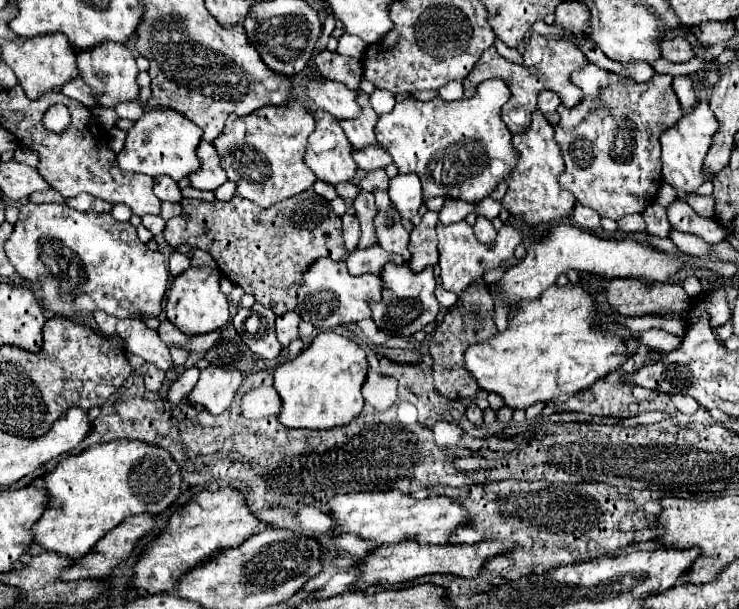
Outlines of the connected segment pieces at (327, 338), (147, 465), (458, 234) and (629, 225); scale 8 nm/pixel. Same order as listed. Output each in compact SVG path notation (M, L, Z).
M320 332L300 356L290 362L284 362L274 372L274 388L282 398L282 412L278 420L288 428L310 428L310 430L330 430L336 426L350 424L356 416L360 416L364 398L362 398L362 384L368 374L368 362L364 350L346 336L336 332Z
M114 440L104 444L94 444L78 456L64 458L52 472L42 476L48 494L48 506L42 518L34 524L34 542L48 552L68 556L70 560L80 560L90 552L90 548L124 518L134 514L162 514L180 494L180 466L172 456L156 446L136 440Z
M464 220L456 222L456 224L448 224L436 226L436 234L438 234L438 252L440 252L440 280L442 280L442 288L450 290L454 294L462 294L468 286L472 286L476 280L480 280L488 270L498 268L500 264L504 264L512 254L514 248L522 242L522 234L518 228L504 224L498 232L498 238L484 246L476 240L472 226L468 226Z
M642 214L626 216L626 218L618 220L618 226L620 226L620 230L630 232L630 234L634 234L634 232L644 232L644 220L642 220Z

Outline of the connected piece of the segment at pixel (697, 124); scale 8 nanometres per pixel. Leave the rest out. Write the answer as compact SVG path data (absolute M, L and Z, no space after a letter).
M700 100L692 108L692 112L684 114L678 120L678 124L674 124L674 128L666 128L666 132L662 132L662 136L660 136L664 182L668 182L678 192L684 192L684 194L694 192L706 180L706 176L702 174L702 162L712 144L712 134L716 130L718 130L718 122L716 122L714 114L710 112L710 106L706 100Z

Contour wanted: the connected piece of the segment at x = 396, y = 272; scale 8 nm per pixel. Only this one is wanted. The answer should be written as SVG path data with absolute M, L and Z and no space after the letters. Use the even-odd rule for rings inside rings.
M386 264L382 270L382 280L384 280L384 290L382 290L382 300L376 304L370 304L372 308L372 318L374 322L388 334L392 336L410 336L416 330L422 330L422 326L426 326L428 322L434 322L438 312L440 312L440 304L434 296L436 290L436 278L434 278L434 270L432 268L424 268L422 272L414 274L406 264L396 266L396 264Z

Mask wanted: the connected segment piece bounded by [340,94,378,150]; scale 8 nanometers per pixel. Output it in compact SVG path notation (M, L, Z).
M358 94L358 102L362 104L364 114L356 120L342 120L340 122L340 126L346 132L350 144L354 146L354 150L362 150L370 144L378 144L378 140L374 136L374 124L378 120L378 114L372 110L366 94Z

